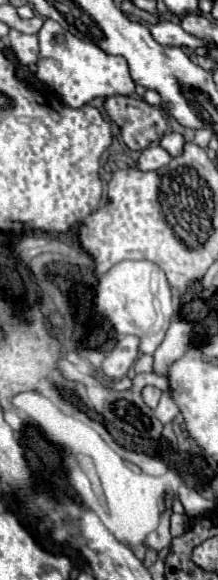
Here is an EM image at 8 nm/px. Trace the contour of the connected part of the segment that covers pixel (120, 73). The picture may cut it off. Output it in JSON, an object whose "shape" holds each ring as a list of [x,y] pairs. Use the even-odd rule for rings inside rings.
{"shape":[[[47,19],[39,37],[39,61],[37,61],[37,79],[43,81],[49,89],[53,89],[61,103],[67,107],[79,109],[93,101],[95,97],[109,97],[109,95],[133,95],[135,83],[129,75],[127,61],[123,57],[107,55],[99,51],[93,43],[81,43],[75,35],[63,33],[61,25]]]}

